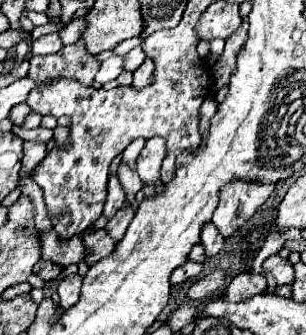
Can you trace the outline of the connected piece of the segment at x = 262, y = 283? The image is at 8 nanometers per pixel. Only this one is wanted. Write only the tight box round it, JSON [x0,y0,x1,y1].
[222,271,266,301]

